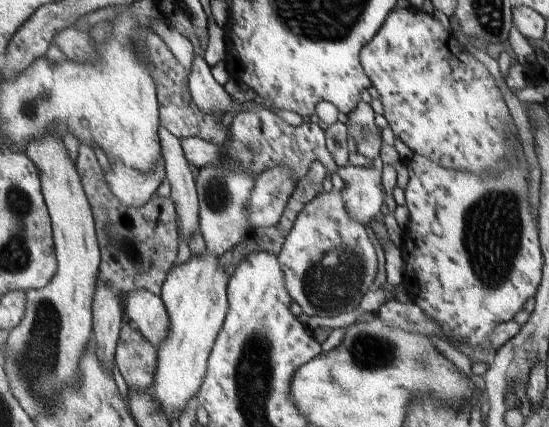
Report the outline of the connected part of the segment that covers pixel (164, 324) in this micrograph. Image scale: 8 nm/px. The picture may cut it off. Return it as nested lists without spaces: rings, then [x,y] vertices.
[[[133,290],[123,294],[123,310],[141,335],[159,348],[169,336],[169,316],[160,296],[147,290]]]

